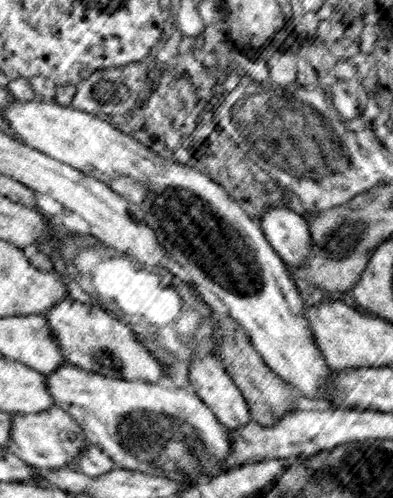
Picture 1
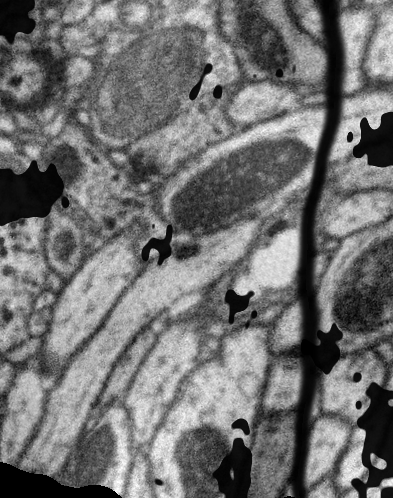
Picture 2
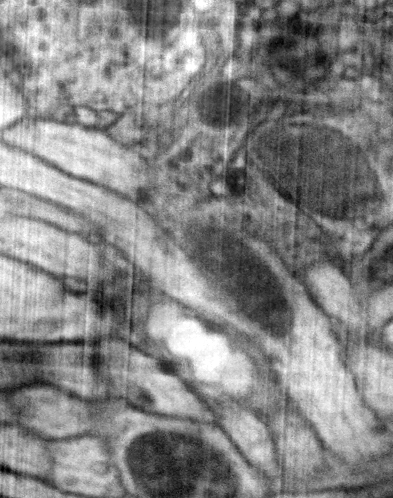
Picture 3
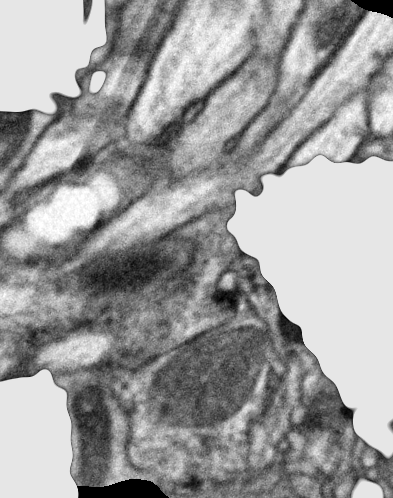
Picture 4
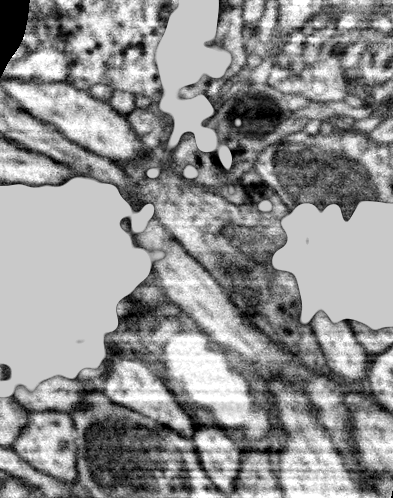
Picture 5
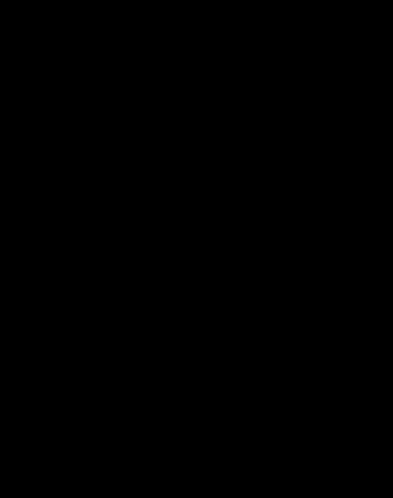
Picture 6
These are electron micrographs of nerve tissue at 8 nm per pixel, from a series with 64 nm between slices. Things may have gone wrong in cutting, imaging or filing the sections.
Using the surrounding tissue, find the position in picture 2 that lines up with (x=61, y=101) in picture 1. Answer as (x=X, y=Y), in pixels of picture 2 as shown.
(x=59, y=290)

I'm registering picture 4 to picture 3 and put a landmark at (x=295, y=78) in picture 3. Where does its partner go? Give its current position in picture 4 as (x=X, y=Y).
(x=299, y=393)

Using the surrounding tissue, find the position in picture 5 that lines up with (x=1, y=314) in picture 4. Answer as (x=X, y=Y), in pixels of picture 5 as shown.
(x=306, y=410)

